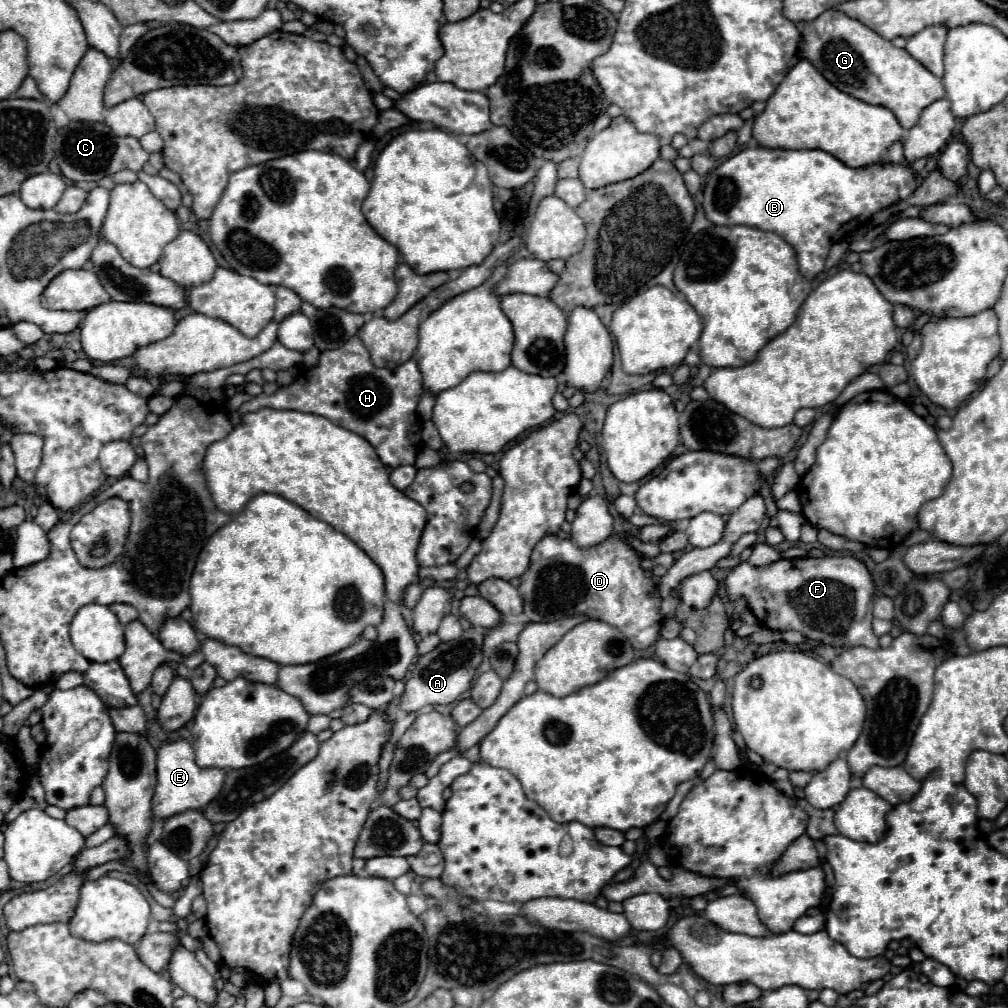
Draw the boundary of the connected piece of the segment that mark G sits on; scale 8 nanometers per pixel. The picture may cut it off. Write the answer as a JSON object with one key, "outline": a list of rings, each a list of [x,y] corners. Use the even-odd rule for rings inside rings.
{"outline":[[[828,10],[806,24],[800,42],[800,56],[810,60],[814,68],[840,92],[866,104],[892,110],[900,126],[906,130],[916,124],[920,112],[928,104],[946,96],[942,80],[916,62],[906,50],[892,46],[890,40],[838,10]]]}

